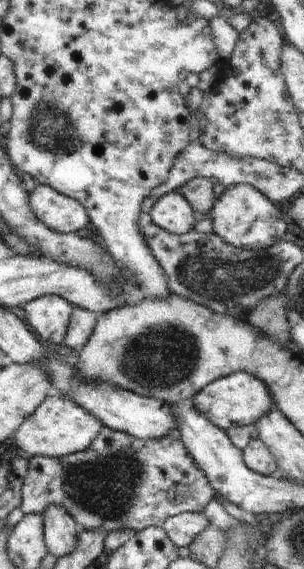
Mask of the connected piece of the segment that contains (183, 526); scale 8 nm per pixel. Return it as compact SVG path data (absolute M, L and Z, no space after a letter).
M180 513L167 518L161 527L168 538L181 547L188 546L199 532L210 526L207 522L204 513Z

